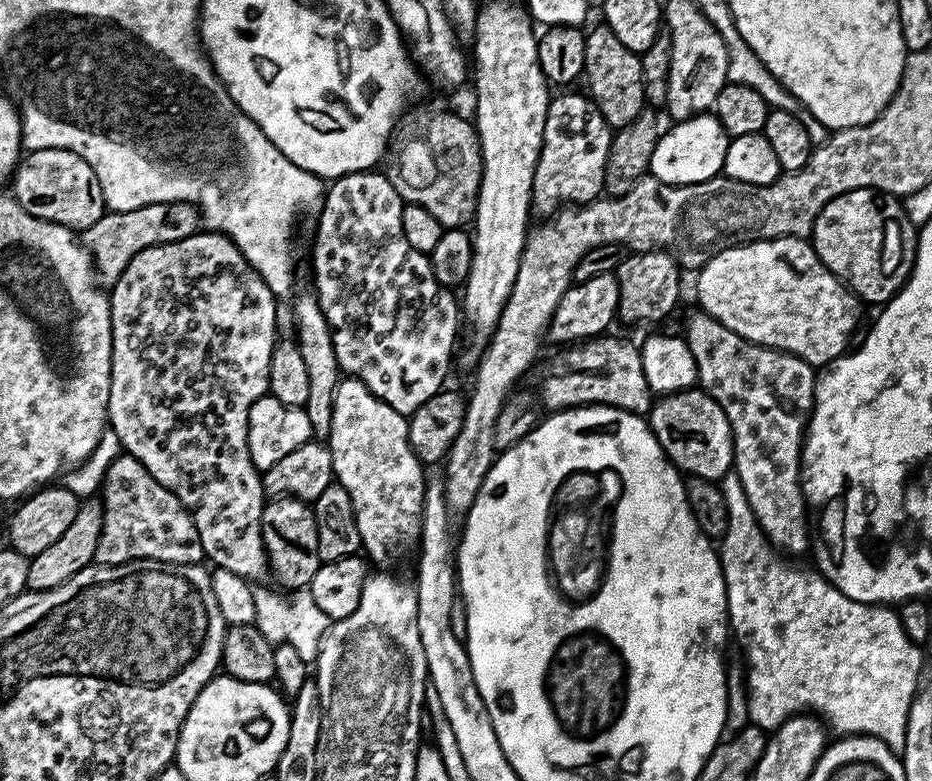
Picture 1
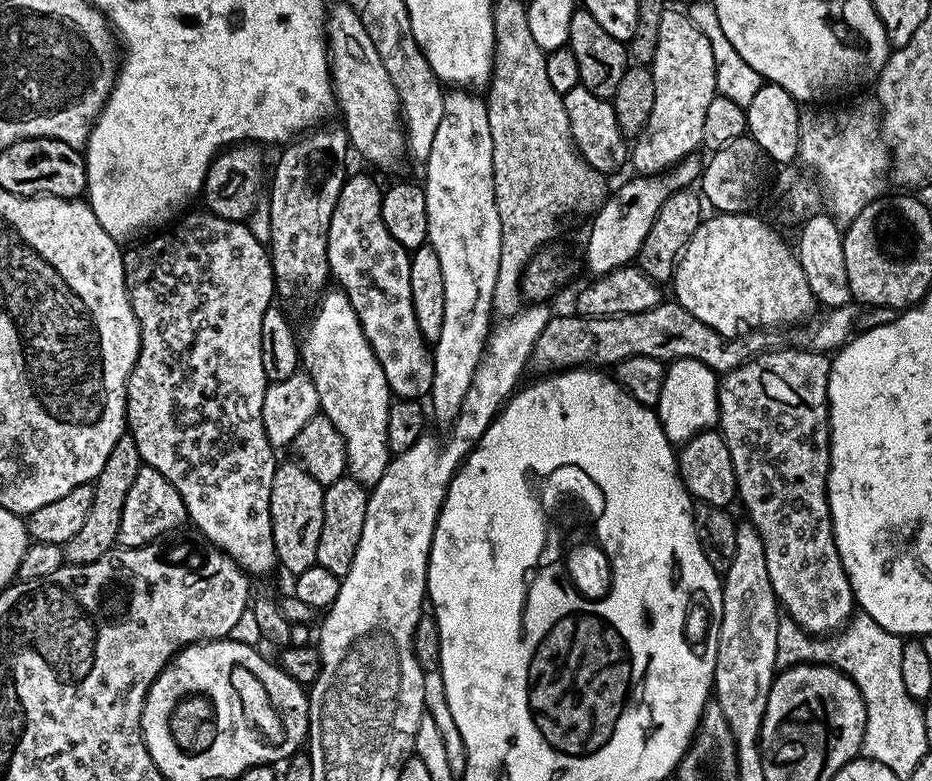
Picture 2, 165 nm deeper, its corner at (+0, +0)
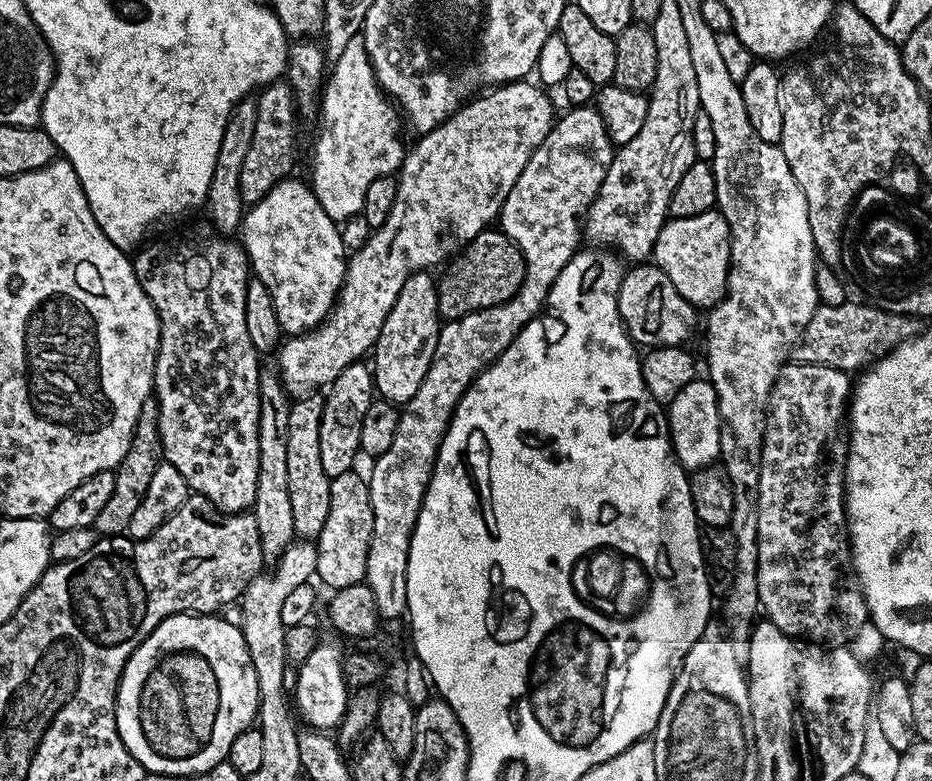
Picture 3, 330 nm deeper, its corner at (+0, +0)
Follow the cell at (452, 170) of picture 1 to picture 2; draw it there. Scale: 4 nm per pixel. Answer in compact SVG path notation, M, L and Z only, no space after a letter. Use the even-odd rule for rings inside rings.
M340 4L331 9L326 24L326 48L330 53L330 79L338 101L338 112L344 115L342 127L348 134L351 147L357 148L372 164L394 163L396 152L406 148L400 98L355 7Z

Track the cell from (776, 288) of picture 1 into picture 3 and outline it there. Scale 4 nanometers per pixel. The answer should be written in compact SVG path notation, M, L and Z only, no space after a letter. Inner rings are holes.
M719 210L694 214L690 218L669 219L662 226L652 251L654 263L674 282L678 294L697 310L711 310L718 299L716 284L723 285L732 258L728 223Z

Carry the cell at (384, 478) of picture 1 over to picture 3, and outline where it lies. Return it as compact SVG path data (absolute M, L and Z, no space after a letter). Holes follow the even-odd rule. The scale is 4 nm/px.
M296 179L278 181L266 198L245 211L242 221L242 247L251 271L270 290L280 331L288 336L317 328L328 317L348 269L337 221L322 210L311 187Z

